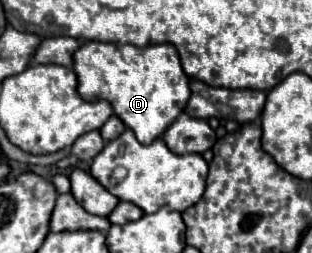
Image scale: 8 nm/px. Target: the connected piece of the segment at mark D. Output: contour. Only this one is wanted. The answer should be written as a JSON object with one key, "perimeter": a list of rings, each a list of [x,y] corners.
{"perimeter":[[[85,40],[73,54],[73,70],[77,74],[77,92],[83,100],[95,102],[95,100],[107,100],[113,106],[113,112],[125,122],[127,128],[131,128],[141,144],[149,144],[155,138],[159,138],[167,126],[183,112],[187,98],[191,94],[189,90],[189,76],[183,72],[179,54],[175,46],[171,44],[153,44],[153,46],[131,46],[131,44],[113,44],[113,42],[97,42],[97,40]]]}

